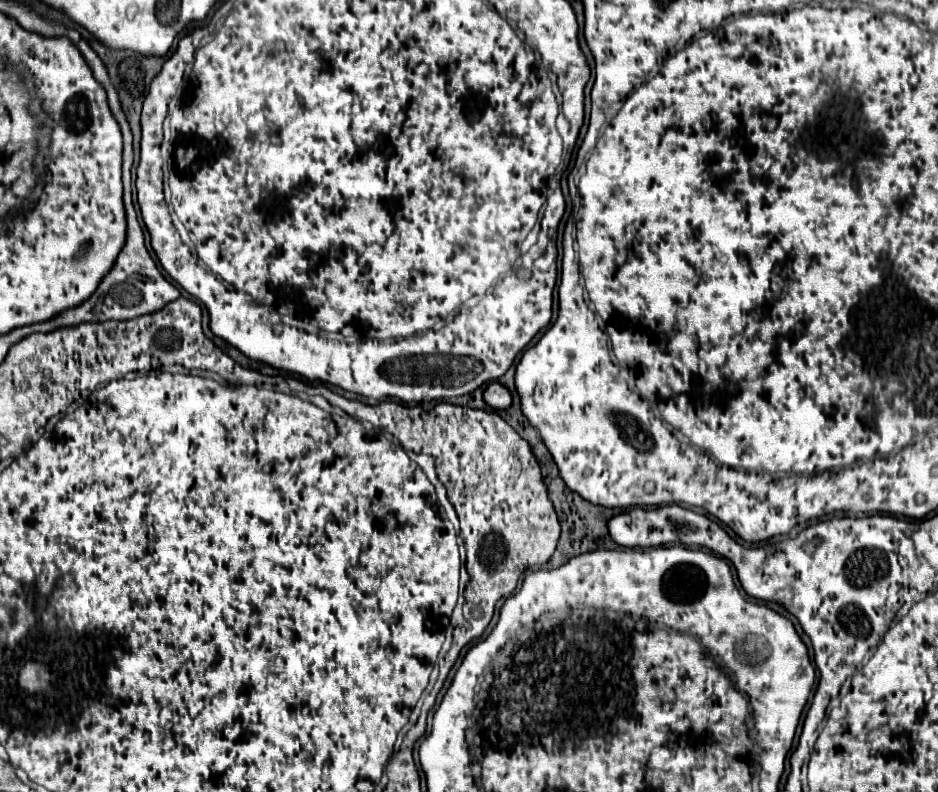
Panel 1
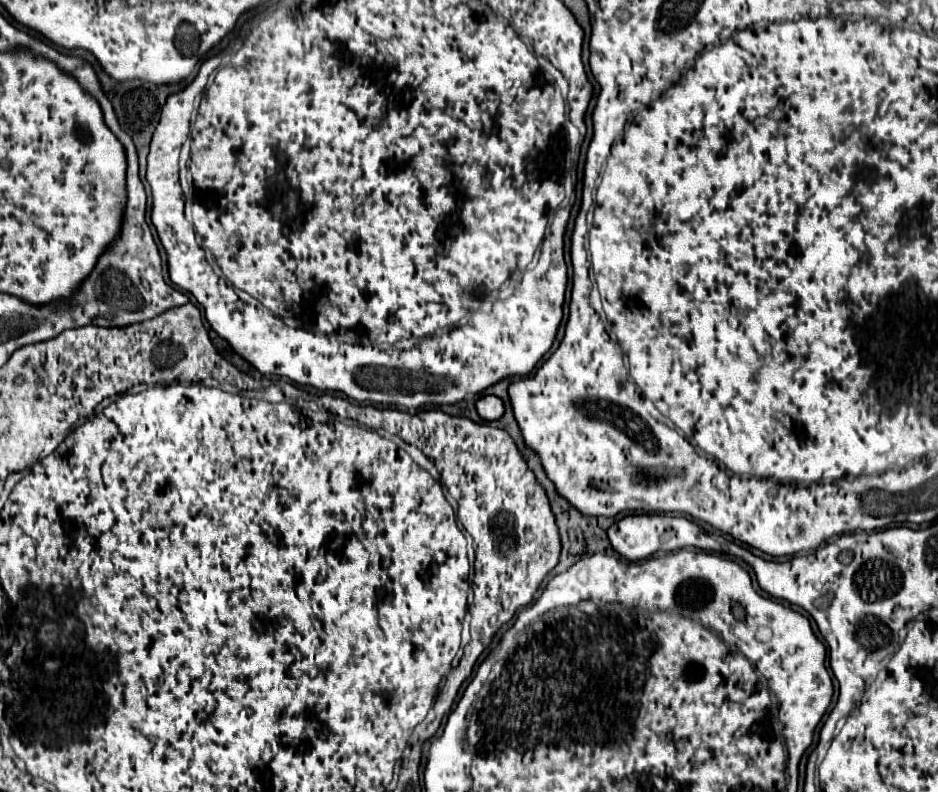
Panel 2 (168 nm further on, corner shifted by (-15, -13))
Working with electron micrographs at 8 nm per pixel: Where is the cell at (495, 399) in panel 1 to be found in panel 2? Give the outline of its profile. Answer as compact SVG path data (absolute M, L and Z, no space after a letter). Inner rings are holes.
M485 395L477 401L477 411L481 415L481 419L485 421L497 421L505 415L505 405L499 397L495 395Z

